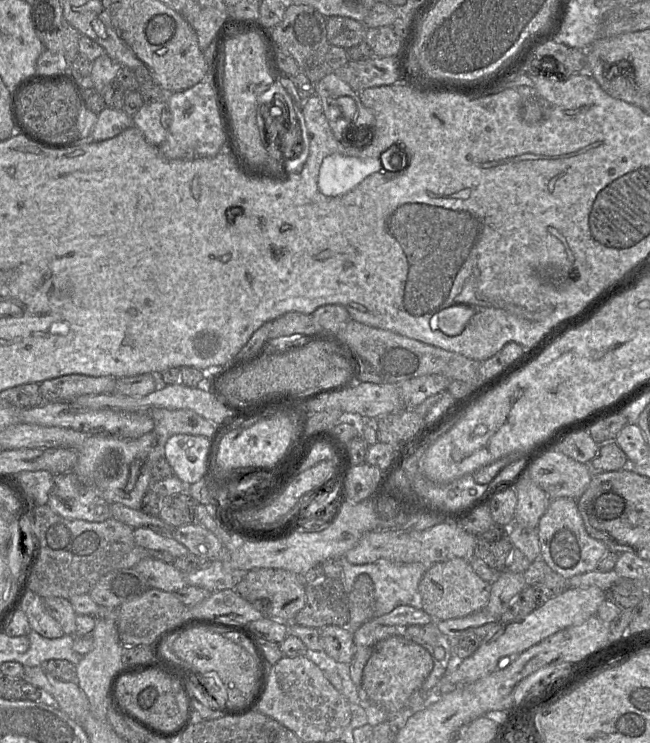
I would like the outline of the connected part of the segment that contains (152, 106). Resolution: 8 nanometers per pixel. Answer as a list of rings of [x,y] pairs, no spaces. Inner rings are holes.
[[[166,100],[144,103],[131,117],[131,125],[142,132],[148,143],[159,146],[166,137],[169,125],[169,110]]]

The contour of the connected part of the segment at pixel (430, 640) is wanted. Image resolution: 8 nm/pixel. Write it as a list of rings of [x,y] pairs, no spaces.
[[[433,620],[426,625],[384,626],[375,632],[376,642],[391,636],[401,636],[424,647],[433,658],[433,669],[423,682],[419,693],[434,688],[445,674],[453,658],[453,640],[444,635]]]

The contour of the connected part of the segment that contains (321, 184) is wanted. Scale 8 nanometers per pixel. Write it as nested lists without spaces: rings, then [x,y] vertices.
[[[333,153],[326,156],[320,165],[318,187],[327,196],[341,195],[379,171],[382,171],[382,165],[377,157],[351,157]]]

